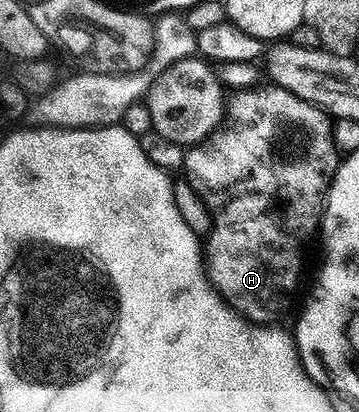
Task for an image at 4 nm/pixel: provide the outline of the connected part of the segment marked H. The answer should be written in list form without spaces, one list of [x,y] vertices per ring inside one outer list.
[[[259,86],[255,89],[241,90],[232,97],[231,103],[227,108],[227,123],[223,130],[218,130],[209,136],[208,139],[194,144],[185,153],[185,167],[183,169],[184,179],[188,180],[189,185],[201,196],[201,200],[209,207],[209,217],[213,219],[211,231],[203,240],[203,267],[205,275],[209,277],[209,282],[215,289],[218,296],[225,301],[228,307],[232,308],[238,316],[245,317],[246,320],[268,325],[281,311],[288,302],[288,292],[293,292],[297,288],[297,283],[301,280],[301,251],[305,248],[305,243],[309,240],[309,235],[318,231],[323,205],[325,203],[325,193],[327,185],[333,180],[337,172],[339,163],[339,153],[333,145],[332,125],[330,117],[311,102],[303,102],[295,94],[276,86]]]

